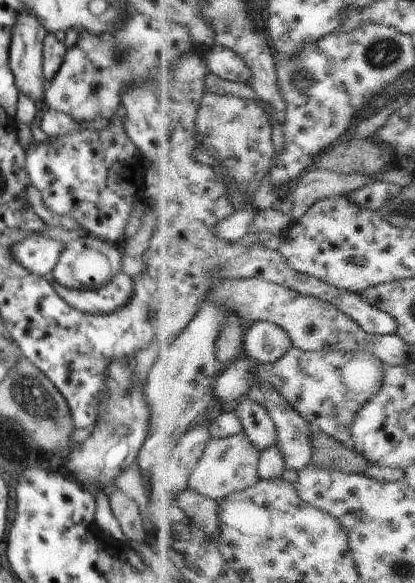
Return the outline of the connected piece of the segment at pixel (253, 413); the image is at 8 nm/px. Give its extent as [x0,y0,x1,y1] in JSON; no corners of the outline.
[238,399,279,452]

